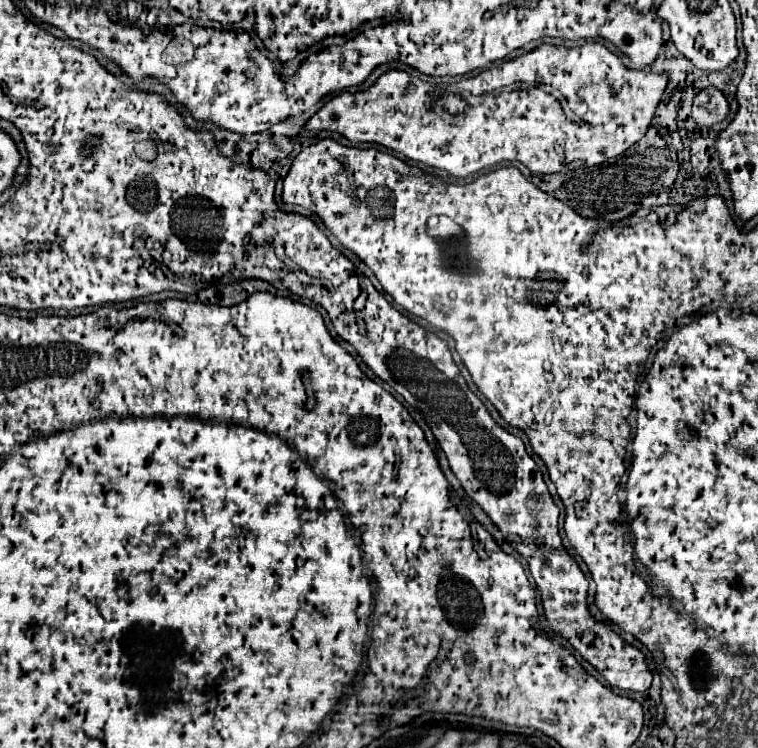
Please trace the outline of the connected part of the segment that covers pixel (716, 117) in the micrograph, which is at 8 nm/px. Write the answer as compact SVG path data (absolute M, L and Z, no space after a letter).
M705 87L695 95L691 117L697 121L697 125L713 127L721 123L727 115L729 115L729 103L717 87Z

